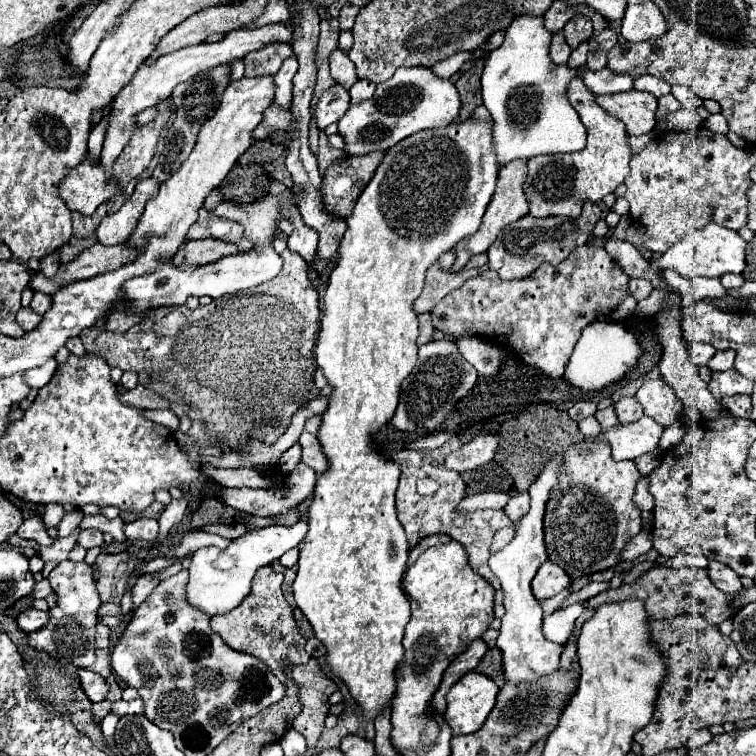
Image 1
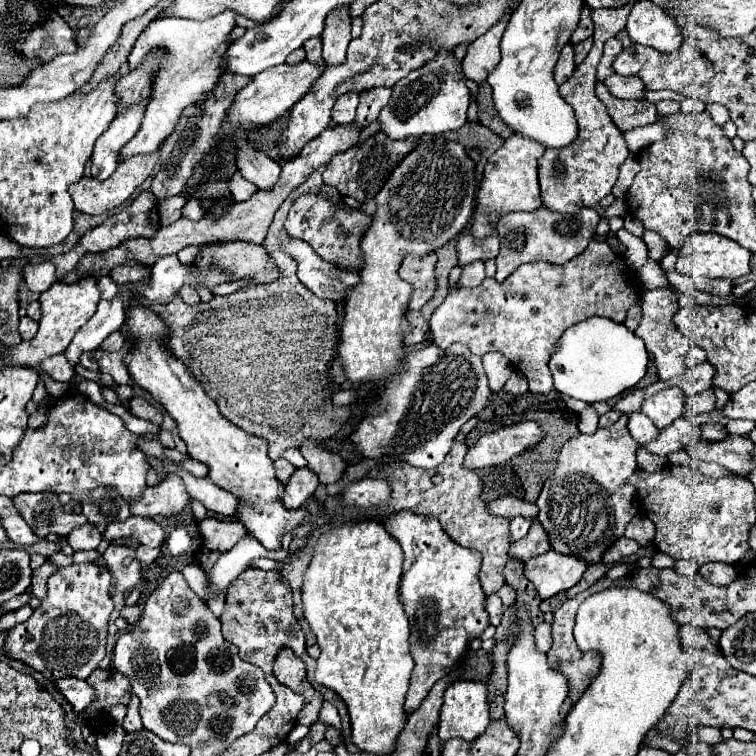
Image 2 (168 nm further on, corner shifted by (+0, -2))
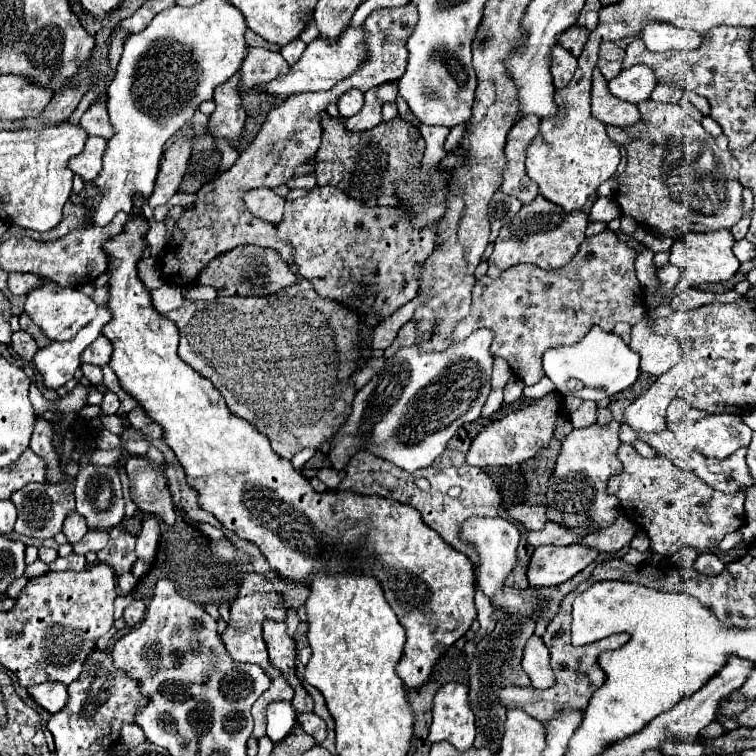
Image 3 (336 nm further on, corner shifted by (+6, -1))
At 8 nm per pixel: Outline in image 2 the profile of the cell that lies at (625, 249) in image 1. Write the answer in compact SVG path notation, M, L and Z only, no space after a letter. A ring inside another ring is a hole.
M698 232L698 234L688 236L682 250L678 252L676 270L680 274L692 278L692 280L696 280L700 276L706 276L706 278L732 278L734 280L734 278L740 278L740 276L750 272L750 266L748 266L750 256L752 256L750 250L742 248L738 242L734 242L730 238L724 238L724 236L714 234L714 232L712 234L710 232L706 232L706 234Z

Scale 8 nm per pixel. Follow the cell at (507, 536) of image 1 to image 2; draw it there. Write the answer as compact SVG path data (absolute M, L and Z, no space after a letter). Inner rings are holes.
M538 520L532 522L532 528L526 538L510 544L510 556L520 558L520 560L534 558L548 550L550 550L550 538L546 536L546 530L542 528L542 524L538 524Z

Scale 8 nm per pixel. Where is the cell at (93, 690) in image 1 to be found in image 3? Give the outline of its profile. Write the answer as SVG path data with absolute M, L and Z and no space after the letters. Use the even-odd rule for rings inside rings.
M40 683L28 687L28 693L34 697L38 705L42 705L46 711L56 713L62 711L64 705L68 703L68 687L64 683Z

